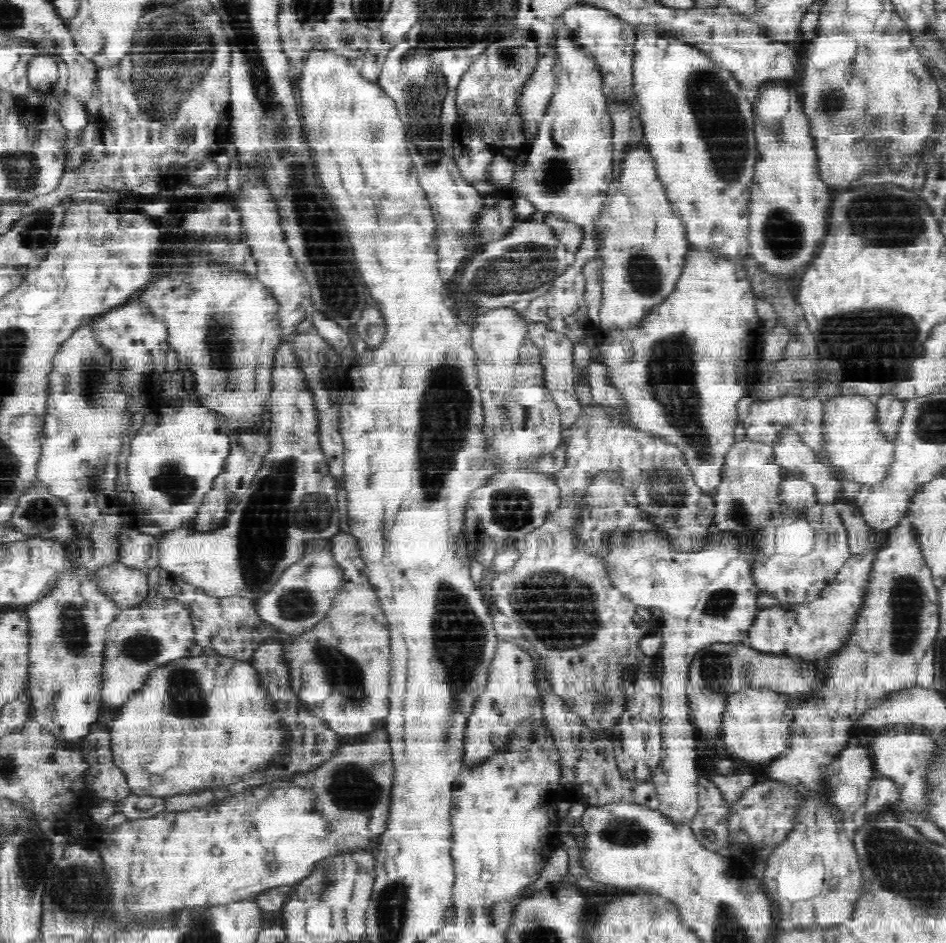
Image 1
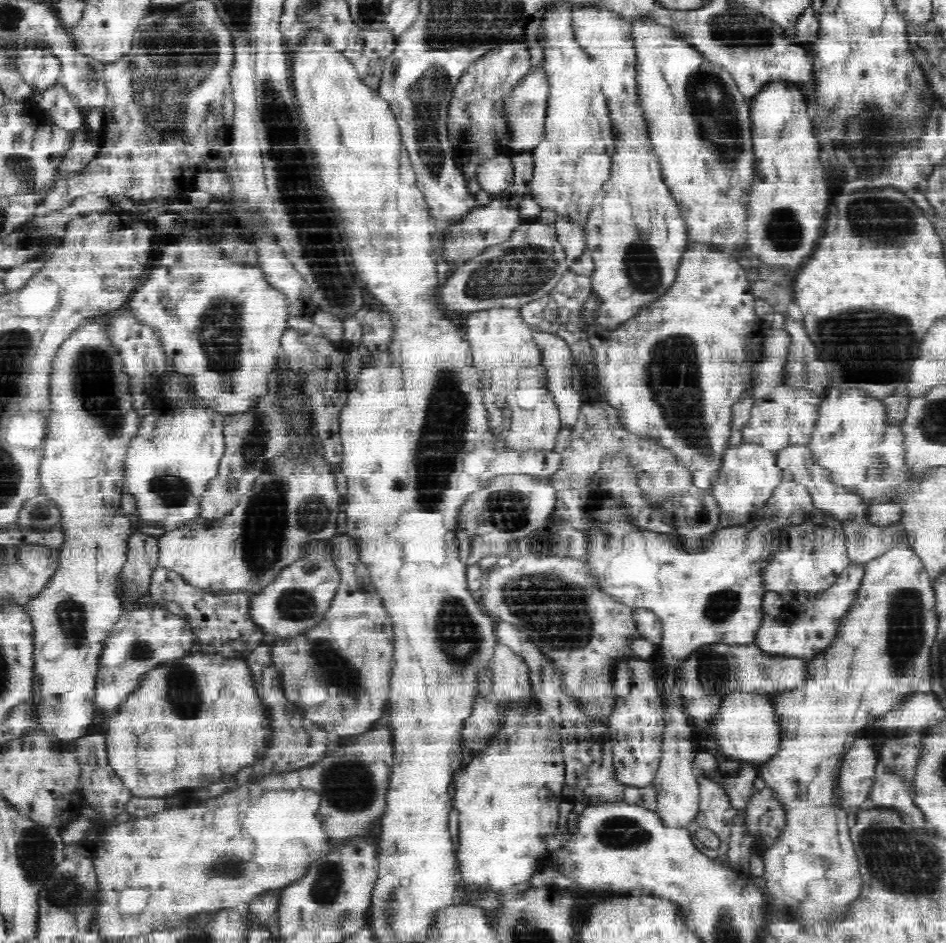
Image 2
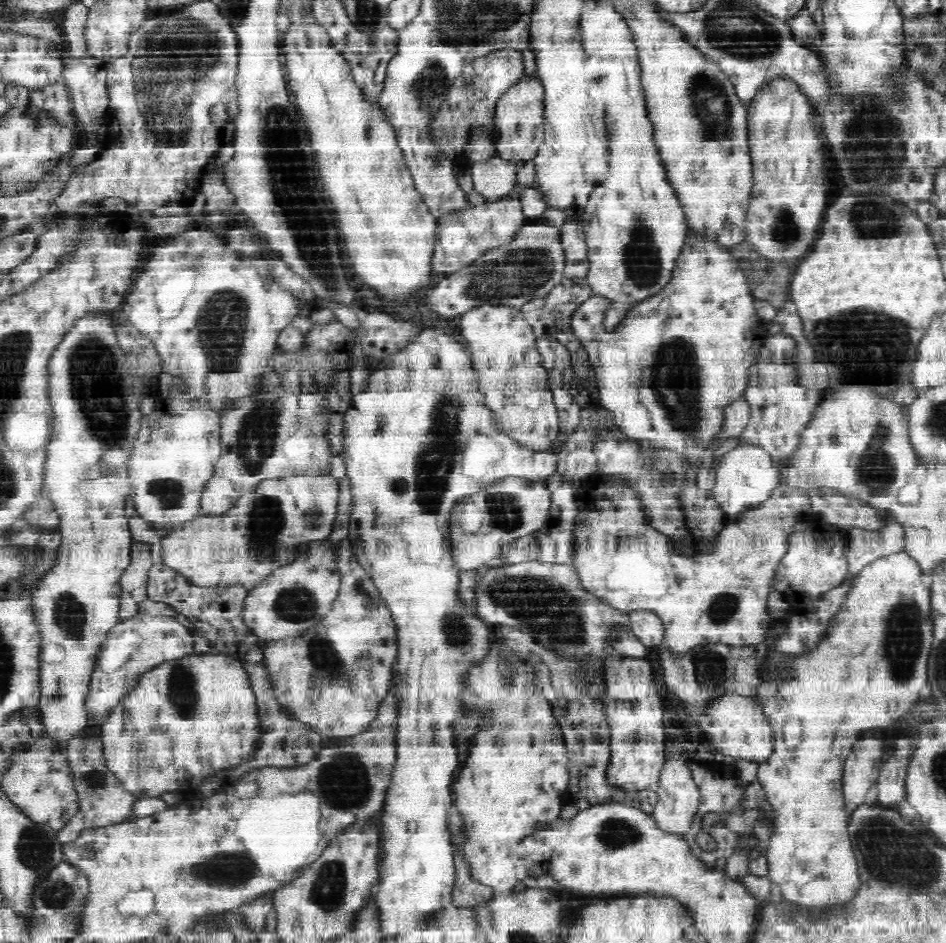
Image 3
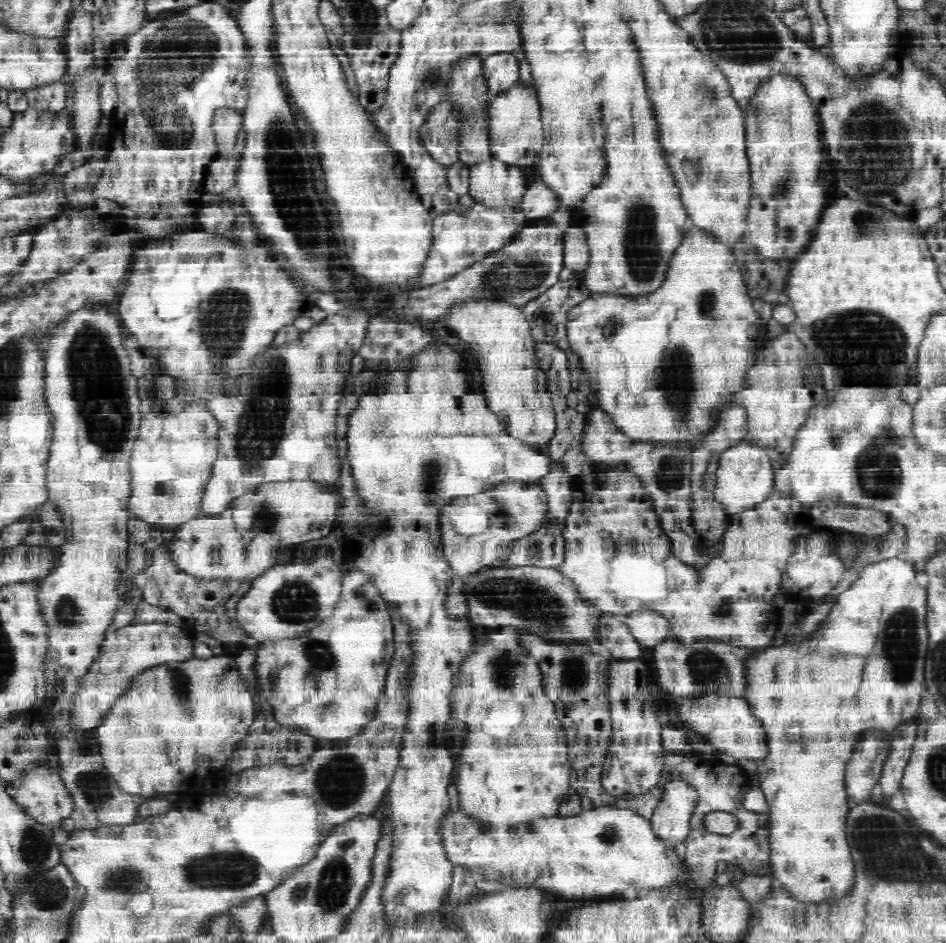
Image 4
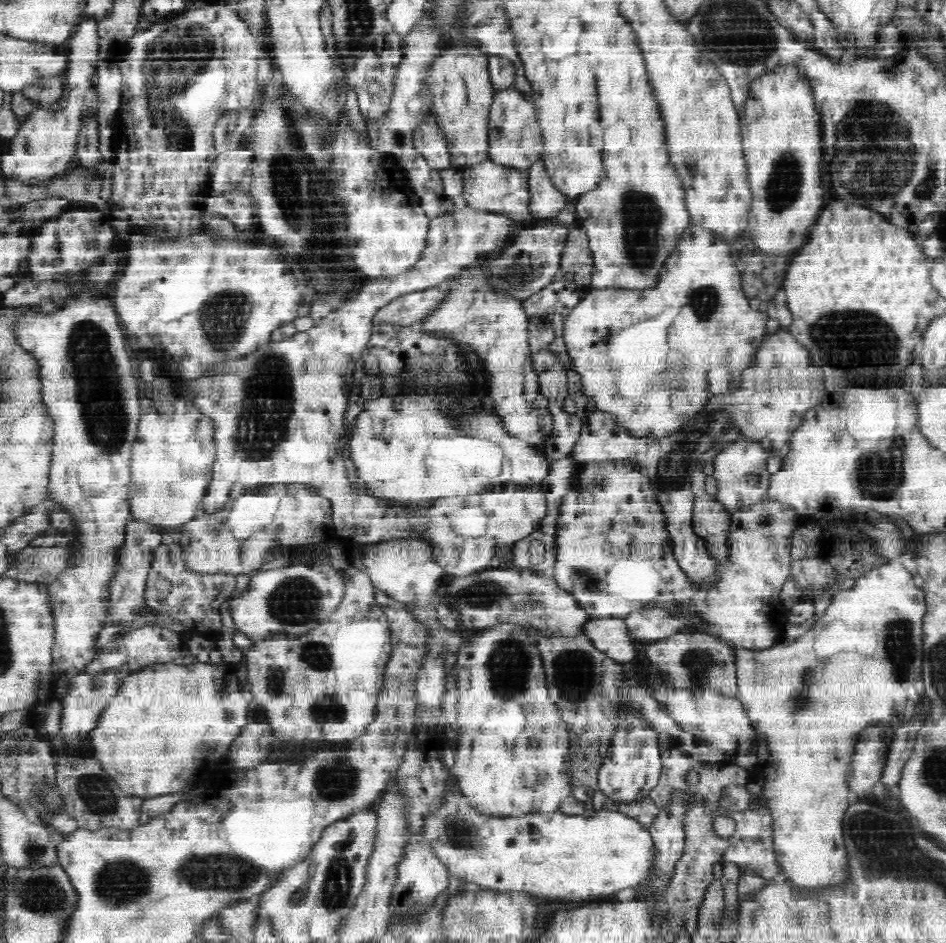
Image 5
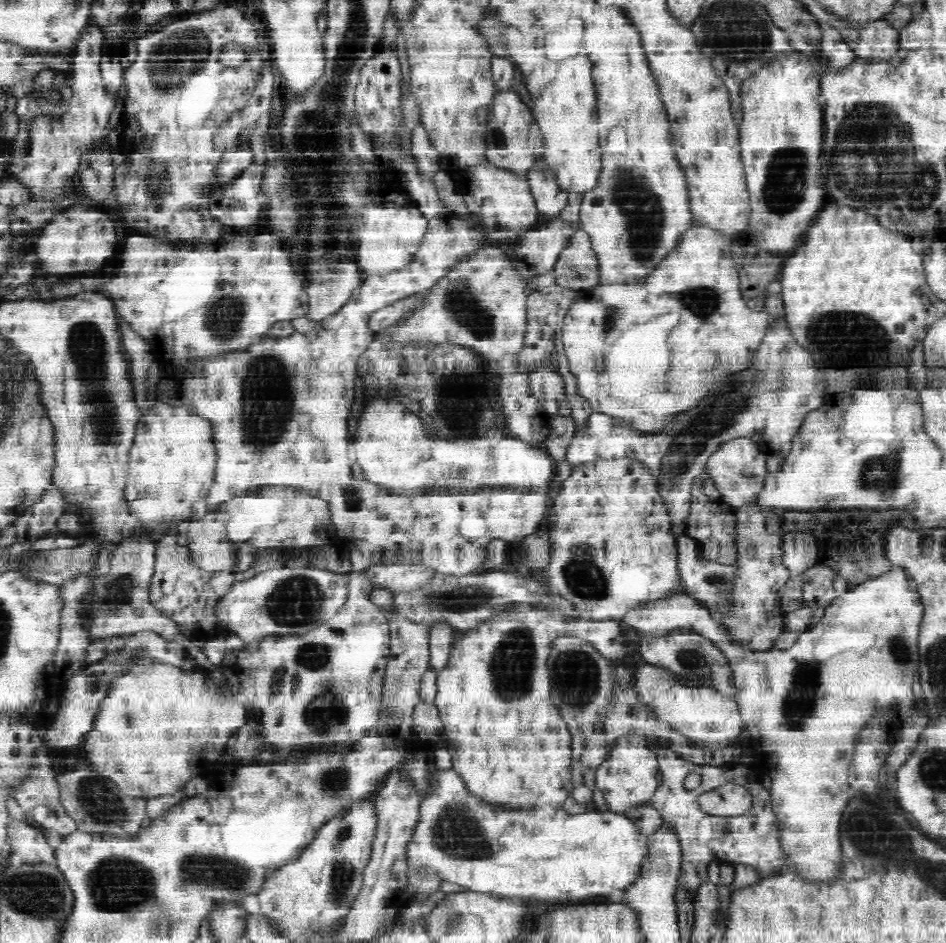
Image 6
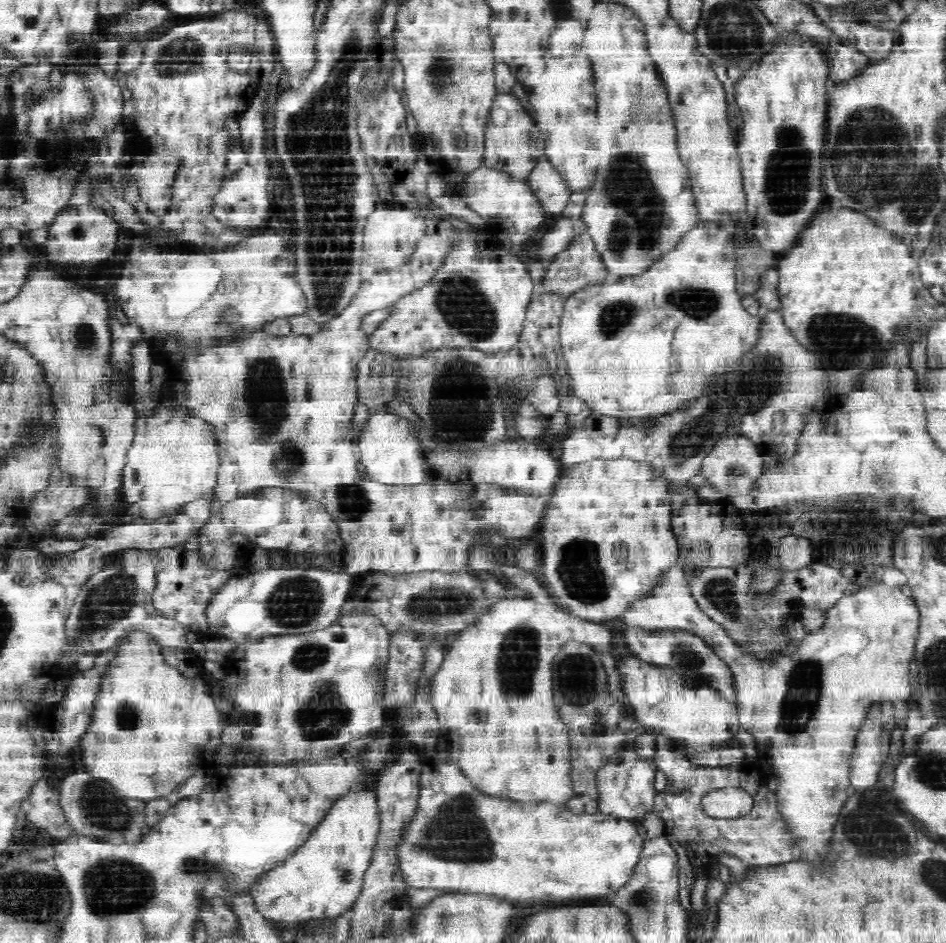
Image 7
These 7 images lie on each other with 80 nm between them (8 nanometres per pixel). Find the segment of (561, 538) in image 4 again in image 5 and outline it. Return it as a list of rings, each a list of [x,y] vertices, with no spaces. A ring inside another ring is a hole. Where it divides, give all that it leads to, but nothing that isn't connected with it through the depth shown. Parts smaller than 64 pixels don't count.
[[[779,329],[776,333],[773,335],[767,335],[763,338],[761,347],[758,349],[758,352],[756,353],[756,356],[754,357],[754,362],[752,366],[749,366],[748,369],[746,369],[742,373],[742,386],[739,386],[738,390],[729,390],[726,391],[726,394],[719,394],[716,397],[712,397],[708,402],[705,403],[705,409],[702,410],[701,415],[697,418],[697,421],[694,424],[691,424],[683,433],[675,434],[673,437],[668,438],[661,438],[661,439],[643,439],[643,438],[634,438],[628,431],[625,431],[624,429],[620,428],[618,426],[615,417],[612,414],[609,414],[606,411],[603,410],[594,410],[592,414],[589,414],[585,419],[583,419],[578,413],[568,413],[564,411],[564,400],[566,400],[566,396],[569,395],[569,383],[568,383],[568,374],[567,370],[564,367],[564,360],[561,359],[561,356],[557,352],[552,352],[551,350],[548,350],[546,348],[538,348],[536,352],[533,352],[532,358],[534,361],[534,370],[537,370],[538,377],[540,377],[540,387],[541,387],[541,393],[546,395],[546,398],[549,400],[549,409],[551,410],[551,413],[553,414],[553,433],[551,434],[551,437],[544,443],[545,452],[544,454],[552,460],[551,466],[550,466],[550,472],[546,475],[546,478],[542,479],[542,482],[539,482],[539,488],[542,489],[542,492],[545,494],[545,499],[547,502],[547,513],[546,516],[542,519],[542,522],[540,522],[538,530],[536,530],[534,533],[529,534],[526,538],[518,540],[514,547],[512,552],[512,562],[514,565],[518,565],[523,567],[524,569],[530,569],[532,571],[551,571],[553,566],[556,564],[556,561],[558,560],[558,539],[557,539],[557,533],[560,532],[560,524],[559,524],[559,518],[561,515],[561,508],[563,505],[564,497],[567,495],[567,492],[571,489],[571,480],[573,479],[573,475],[576,473],[576,468],[574,468],[574,465],[572,465],[572,460],[570,460],[569,456],[573,456],[575,460],[580,462],[581,464],[587,464],[587,463],[603,463],[603,462],[620,462],[624,464],[628,464],[632,467],[638,467],[638,471],[642,473],[645,477],[648,477],[648,483],[650,483],[650,489],[652,489],[652,493],[654,493],[654,497],[656,497],[656,501],[658,501],[658,505],[660,505],[660,511],[662,511],[662,515],[664,515],[664,526],[666,531],[666,536],[671,540],[671,545],[673,548],[673,553],[675,556],[675,559],[678,561],[678,564],[682,567],[682,570],[686,571],[686,574],[695,582],[695,584],[704,584],[706,580],[710,580],[712,576],[714,576],[714,568],[716,568],[717,561],[715,561],[709,554],[706,548],[706,542],[704,542],[704,539],[702,537],[699,537],[696,533],[694,533],[694,528],[692,526],[693,523],[693,504],[694,504],[694,493],[691,487],[691,476],[694,474],[694,470],[696,470],[696,460],[698,460],[698,454],[702,454],[704,450],[708,450],[710,446],[712,445],[712,440],[716,440],[716,436],[730,424],[730,420],[732,418],[735,418],[737,420],[737,425],[739,426],[739,429],[744,432],[745,438],[748,439],[750,442],[758,443],[764,450],[766,450],[766,454],[769,454],[769,456],[776,456],[776,458],[782,458],[783,460],[787,457],[787,454],[790,452],[791,449],[791,438],[794,434],[795,430],[802,424],[802,421],[804,420],[805,414],[807,410],[810,410],[813,406],[816,406],[817,404],[820,404],[823,400],[826,399],[826,390],[825,390],[825,381],[822,369],[820,367],[814,366],[811,364],[811,358],[810,353],[806,352],[805,346],[797,341],[797,338],[794,338],[794,335],[788,331],[788,329]]]

